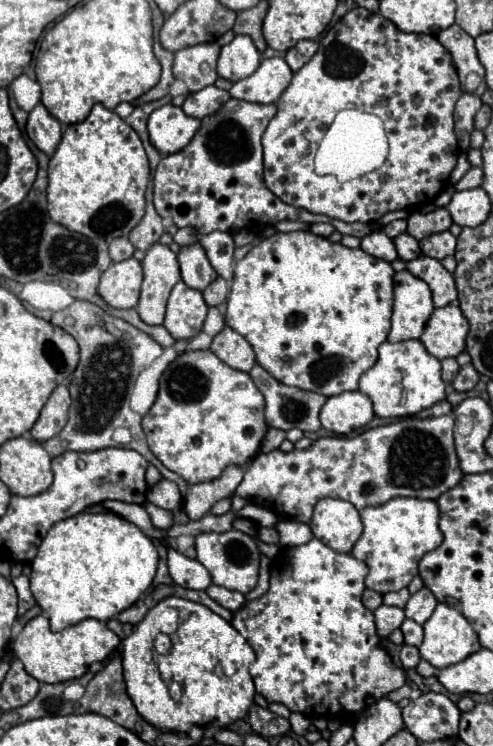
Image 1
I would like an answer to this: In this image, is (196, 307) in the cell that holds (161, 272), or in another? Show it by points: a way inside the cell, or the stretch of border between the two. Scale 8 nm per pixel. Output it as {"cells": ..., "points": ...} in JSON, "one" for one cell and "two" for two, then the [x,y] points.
{"cells":"two","points":[[163,325],[164,316],[166,313],[166,306],[172,288],[174,288],[174,286],[182,279]]}

